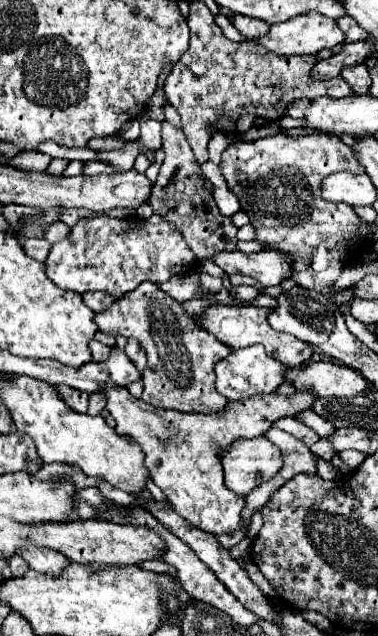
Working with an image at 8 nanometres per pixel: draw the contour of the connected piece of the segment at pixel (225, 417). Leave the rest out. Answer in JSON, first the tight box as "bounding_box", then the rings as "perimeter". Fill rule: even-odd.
{"bounding_box":[100,384,314,536],"perimeter":[[[104,384],[100,392],[106,396],[106,410],[116,420],[116,430],[134,438],[134,442],[142,446],[152,482],[162,488],[172,508],[176,508],[176,514],[180,514],[194,528],[200,528],[214,536],[234,532],[248,534],[250,530],[250,520],[242,518],[246,500],[224,486],[218,450],[228,446],[236,438],[262,436],[274,420],[294,416],[310,408],[314,402],[312,394],[260,394],[260,398],[248,398],[246,402],[230,402],[218,414],[206,416],[146,406],[122,386]],[[162,442],[168,444],[164,446]]]}

